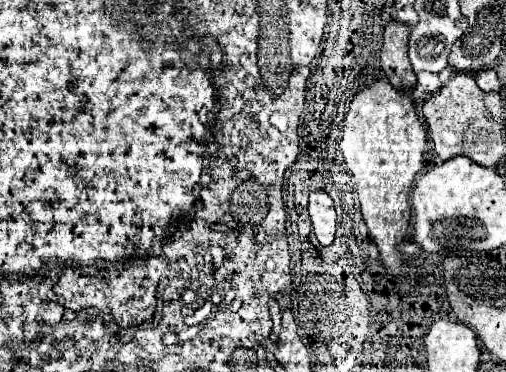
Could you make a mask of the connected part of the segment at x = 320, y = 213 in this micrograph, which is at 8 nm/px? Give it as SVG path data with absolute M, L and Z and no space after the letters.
M312 192L308 212L318 242L330 246L336 236L336 210L332 198L326 192Z

